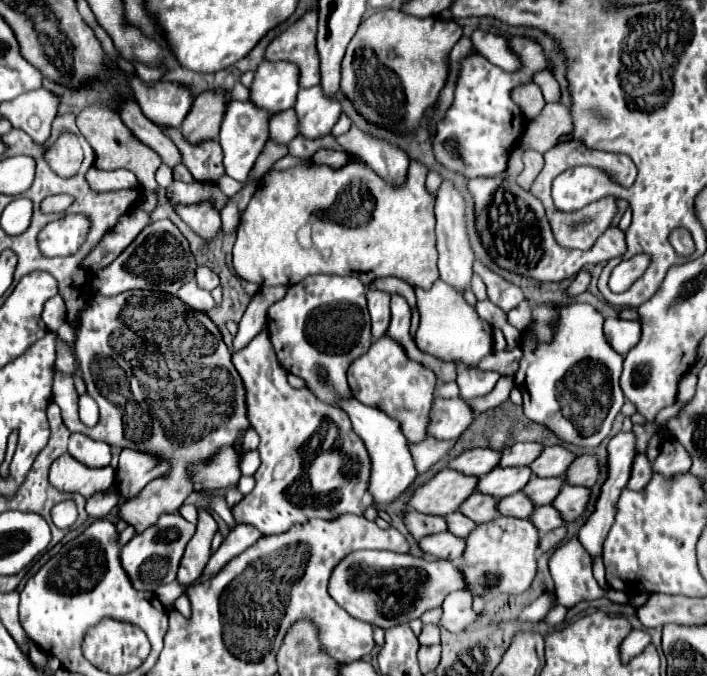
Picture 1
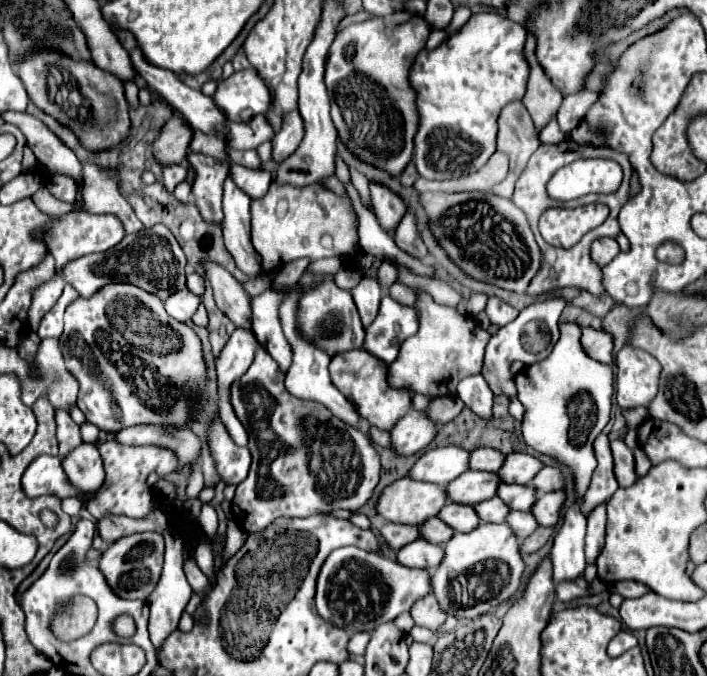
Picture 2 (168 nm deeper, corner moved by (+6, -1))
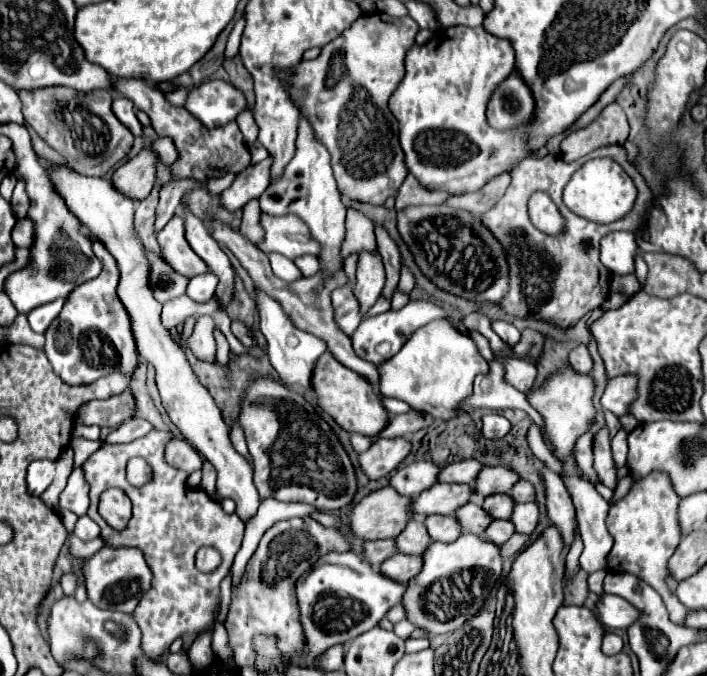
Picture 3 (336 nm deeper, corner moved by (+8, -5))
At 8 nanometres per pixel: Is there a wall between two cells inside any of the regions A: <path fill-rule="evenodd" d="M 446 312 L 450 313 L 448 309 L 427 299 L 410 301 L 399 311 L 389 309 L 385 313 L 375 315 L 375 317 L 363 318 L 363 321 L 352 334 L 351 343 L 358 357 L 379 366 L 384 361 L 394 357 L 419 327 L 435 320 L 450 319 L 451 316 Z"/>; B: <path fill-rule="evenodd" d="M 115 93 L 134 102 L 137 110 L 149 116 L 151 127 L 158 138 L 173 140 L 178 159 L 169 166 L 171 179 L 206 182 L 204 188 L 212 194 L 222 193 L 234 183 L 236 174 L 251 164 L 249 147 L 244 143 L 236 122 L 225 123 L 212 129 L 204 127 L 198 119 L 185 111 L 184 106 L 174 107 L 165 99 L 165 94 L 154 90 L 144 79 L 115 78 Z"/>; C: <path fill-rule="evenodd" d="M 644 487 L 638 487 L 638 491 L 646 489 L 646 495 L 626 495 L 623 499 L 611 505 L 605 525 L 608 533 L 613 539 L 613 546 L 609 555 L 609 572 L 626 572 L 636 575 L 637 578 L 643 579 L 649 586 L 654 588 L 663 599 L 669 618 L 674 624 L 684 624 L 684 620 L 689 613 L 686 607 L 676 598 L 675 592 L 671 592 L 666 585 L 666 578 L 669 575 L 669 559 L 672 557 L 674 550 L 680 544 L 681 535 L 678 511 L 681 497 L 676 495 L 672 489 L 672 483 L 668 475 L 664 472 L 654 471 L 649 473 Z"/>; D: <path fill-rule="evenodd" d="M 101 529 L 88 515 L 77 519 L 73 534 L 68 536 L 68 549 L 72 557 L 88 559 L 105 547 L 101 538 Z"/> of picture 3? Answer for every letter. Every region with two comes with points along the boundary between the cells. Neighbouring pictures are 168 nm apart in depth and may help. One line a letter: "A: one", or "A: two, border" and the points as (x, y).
A: one
B: two, border (235, 174), (233, 172), (226, 172), (216, 177), (211, 177), (206, 182)
C: one
D: two, border (73, 534), (84, 540), (100, 536)

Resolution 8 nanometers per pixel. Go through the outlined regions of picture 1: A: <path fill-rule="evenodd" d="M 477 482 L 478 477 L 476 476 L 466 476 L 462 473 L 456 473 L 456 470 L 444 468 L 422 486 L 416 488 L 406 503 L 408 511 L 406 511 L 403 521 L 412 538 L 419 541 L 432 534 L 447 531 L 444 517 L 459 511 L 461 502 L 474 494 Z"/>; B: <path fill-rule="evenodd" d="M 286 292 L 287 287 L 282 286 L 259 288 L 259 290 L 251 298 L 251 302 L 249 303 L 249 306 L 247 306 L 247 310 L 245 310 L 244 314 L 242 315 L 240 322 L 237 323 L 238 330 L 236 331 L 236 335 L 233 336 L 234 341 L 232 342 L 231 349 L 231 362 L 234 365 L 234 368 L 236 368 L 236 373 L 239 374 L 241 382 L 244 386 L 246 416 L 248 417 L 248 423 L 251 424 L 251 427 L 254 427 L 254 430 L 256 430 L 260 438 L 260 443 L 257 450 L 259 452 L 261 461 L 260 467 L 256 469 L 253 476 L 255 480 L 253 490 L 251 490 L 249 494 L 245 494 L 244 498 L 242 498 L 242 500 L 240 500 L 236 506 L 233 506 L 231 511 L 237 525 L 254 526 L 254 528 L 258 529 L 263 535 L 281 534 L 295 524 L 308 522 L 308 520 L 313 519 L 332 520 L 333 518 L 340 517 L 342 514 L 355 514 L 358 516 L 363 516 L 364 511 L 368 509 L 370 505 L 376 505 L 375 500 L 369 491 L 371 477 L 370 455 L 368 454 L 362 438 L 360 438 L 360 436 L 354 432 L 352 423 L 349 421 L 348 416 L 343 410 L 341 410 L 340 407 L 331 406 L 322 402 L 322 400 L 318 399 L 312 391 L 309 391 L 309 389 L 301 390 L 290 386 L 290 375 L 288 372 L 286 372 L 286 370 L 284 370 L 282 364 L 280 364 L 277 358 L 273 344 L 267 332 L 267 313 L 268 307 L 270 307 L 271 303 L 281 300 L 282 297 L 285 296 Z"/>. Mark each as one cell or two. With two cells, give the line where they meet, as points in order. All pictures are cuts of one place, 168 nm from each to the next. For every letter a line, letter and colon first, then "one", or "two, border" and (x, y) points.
A: two, border (408, 510), (426, 513), (443, 517)
B: two, border (266, 331), (260, 331), (246, 345), (231, 355)

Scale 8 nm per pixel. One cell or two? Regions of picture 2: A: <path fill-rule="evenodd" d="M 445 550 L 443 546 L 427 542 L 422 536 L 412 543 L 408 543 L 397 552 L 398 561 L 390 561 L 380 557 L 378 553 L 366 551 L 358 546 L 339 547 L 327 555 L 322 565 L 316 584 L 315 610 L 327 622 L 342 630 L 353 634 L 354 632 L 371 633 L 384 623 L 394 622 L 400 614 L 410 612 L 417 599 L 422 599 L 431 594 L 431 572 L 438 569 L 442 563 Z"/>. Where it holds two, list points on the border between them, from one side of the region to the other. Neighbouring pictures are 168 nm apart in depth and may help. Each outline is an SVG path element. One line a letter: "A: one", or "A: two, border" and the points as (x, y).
A: two, border (398, 560), (405, 566), (426, 568), (430, 572)

